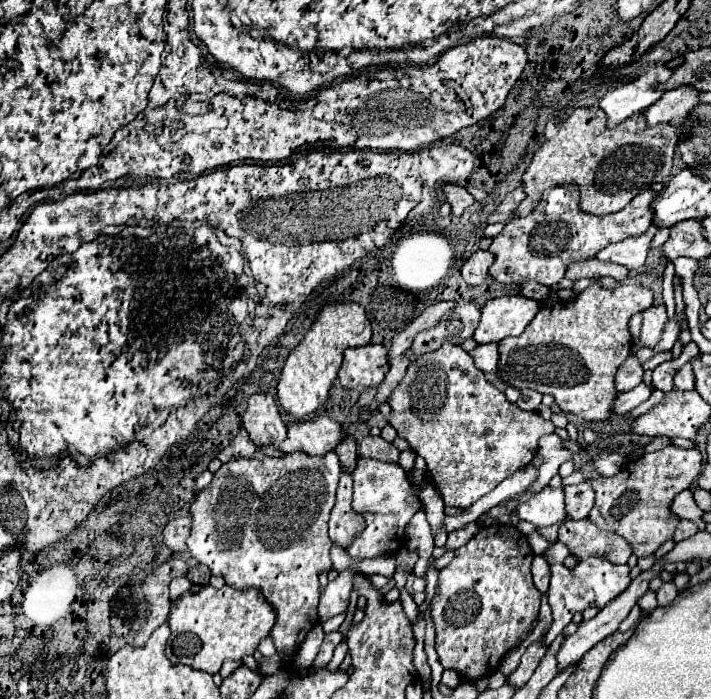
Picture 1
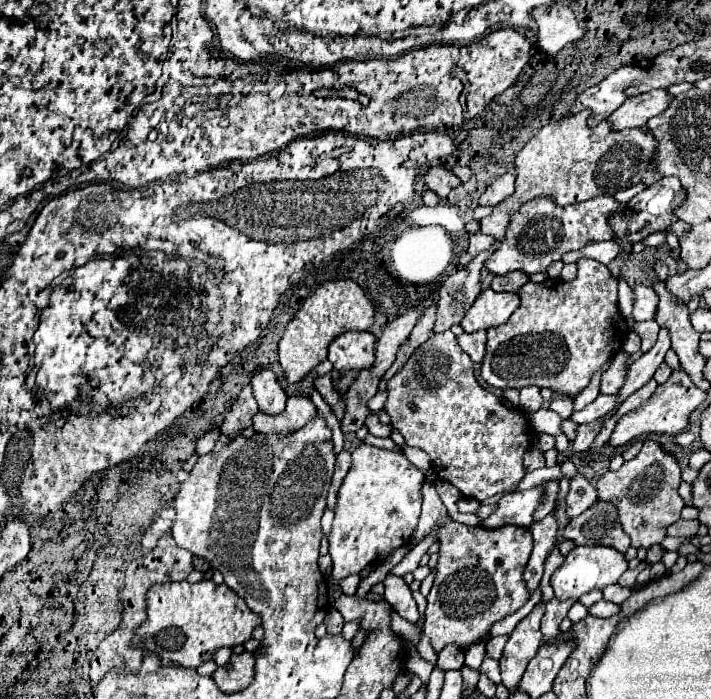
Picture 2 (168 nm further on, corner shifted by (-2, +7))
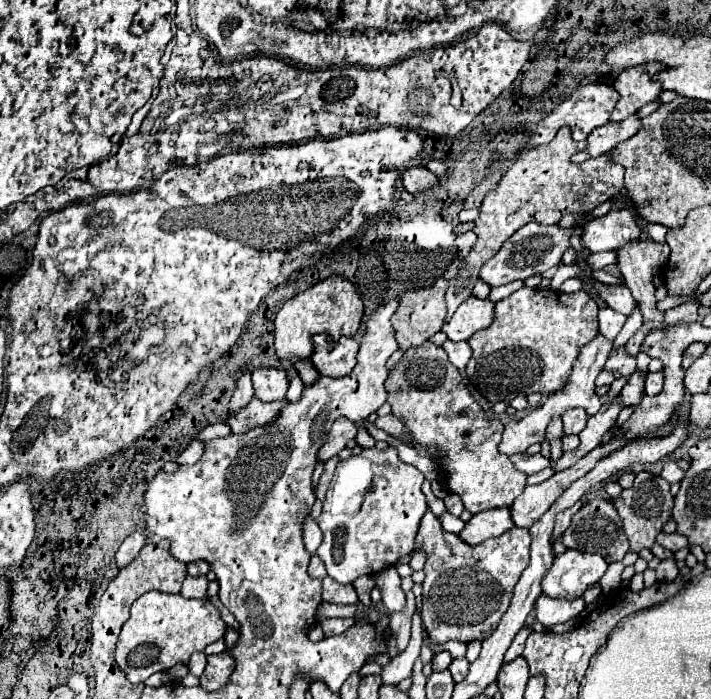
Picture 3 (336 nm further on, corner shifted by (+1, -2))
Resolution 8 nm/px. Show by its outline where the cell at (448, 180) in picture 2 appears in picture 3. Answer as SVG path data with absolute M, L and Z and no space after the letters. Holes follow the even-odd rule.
M411 167L411 169L405 171L405 175L403 175L403 185L405 185L405 189L407 189L411 195L415 195L415 193L419 193L419 191L429 191L429 189L433 189L437 183L439 183L437 175L433 175L433 173L431 173L429 169L425 169L425 167Z

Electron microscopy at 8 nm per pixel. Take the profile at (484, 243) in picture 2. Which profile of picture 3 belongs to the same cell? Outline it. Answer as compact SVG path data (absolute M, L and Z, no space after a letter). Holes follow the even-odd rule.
M467 231L467 233L463 233L463 235L459 235L459 237L457 237L457 249L459 249L457 259L459 259L459 261L461 261L461 259L465 259L465 255L471 251L471 247L473 247L475 239L477 239L477 235L475 235L473 231Z

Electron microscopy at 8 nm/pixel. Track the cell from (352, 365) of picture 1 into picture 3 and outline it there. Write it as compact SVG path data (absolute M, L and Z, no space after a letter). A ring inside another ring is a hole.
M315 335L315 353L311 357L313 365L321 375L327 377L345 377L353 371L357 363L357 347L359 343L353 337L341 337L333 341L329 335Z

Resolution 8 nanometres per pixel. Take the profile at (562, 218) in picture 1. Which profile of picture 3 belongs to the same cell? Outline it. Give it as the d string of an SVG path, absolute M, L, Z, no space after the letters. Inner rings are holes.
M583 213L581 215L581 221L573 223L571 227L561 227L561 225L541 225L537 221L531 221L523 227L519 227L517 233L513 233L505 243L503 247L499 249L499 253L489 259L481 271L479 271L479 277L489 283L491 287L499 287L499 285L507 285L515 279L527 279L527 277L533 277L533 275L539 275L539 273L545 273L547 269L555 267L561 263L561 257L563 253L571 247L571 235L575 229L583 229L589 221L593 219L591 213Z

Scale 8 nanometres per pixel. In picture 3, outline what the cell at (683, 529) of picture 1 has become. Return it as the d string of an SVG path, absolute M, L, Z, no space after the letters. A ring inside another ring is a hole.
M661 533L661 535L657 535L657 543L669 551L689 547L689 541L685 539L685 535L679 535L679 533Z

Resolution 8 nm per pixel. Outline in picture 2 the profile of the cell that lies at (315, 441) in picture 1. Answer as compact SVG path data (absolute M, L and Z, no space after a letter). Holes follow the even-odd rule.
M290 396L286 400L284 414L268 416L256 412L256 418L252 418L252 426L256 432L264 434L290 434L292 430L302 428L312 416L316 416L316 406L304 398L304 396Z

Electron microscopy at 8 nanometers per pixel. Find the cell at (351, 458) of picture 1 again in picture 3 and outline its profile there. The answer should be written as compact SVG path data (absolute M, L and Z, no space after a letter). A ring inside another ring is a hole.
M303 359L301 363L295 363L295 367L297 367L299 377L303 379L303 383L305 383L307 387L311 387L311 385L319 379L319 371L315 369L315 365L313 365L309 359Z

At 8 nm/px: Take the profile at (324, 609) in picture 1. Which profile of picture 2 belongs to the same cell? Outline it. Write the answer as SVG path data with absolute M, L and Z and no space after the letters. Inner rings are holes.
M360 444L352 452L352 466L338 490L336 506L334 506L334 522L332 522L332 532L328 536L330 550L328 554L332 556L332 578L340 580L350 574L360 574L366 566L374 564L376 560L384 560L392 550L400 548L402 544L408 544L418 518L420 518L420 508L422 508L422 496L420 488L424 484L424 474L408 462L408 458L398 452L398 450L384 450L368 444Z

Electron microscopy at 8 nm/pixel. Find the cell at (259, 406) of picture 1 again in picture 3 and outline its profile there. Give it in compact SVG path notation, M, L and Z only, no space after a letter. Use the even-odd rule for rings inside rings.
M273 367L257 369L253 371L253 389L257 399L261 399L263 403L271 403L277 399L285 399L285 393L289 389L289 379L281 369Z

